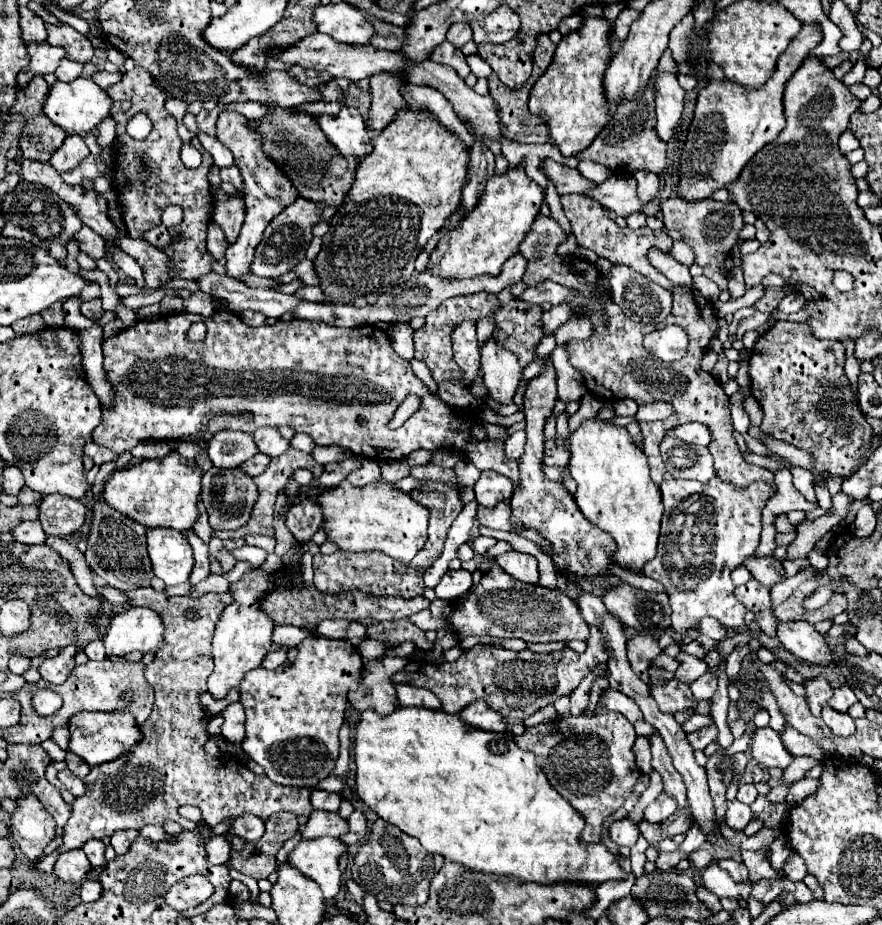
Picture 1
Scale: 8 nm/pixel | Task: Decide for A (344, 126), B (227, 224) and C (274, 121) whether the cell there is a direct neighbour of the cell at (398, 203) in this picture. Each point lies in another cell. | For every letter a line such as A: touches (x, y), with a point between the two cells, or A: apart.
A: touches (368, 153)
B: apart
C: touches (351, 183)

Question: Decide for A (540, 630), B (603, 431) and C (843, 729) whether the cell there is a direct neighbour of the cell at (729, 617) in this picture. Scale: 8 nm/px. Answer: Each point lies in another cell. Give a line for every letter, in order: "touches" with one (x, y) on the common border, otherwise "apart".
A: apart
B: touches (660, 528)
C: apart

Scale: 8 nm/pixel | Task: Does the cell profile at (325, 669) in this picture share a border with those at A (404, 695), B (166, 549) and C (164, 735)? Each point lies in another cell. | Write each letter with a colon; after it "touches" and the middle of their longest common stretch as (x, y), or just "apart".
A: apart
B: apart
C: touches (283, 784)

